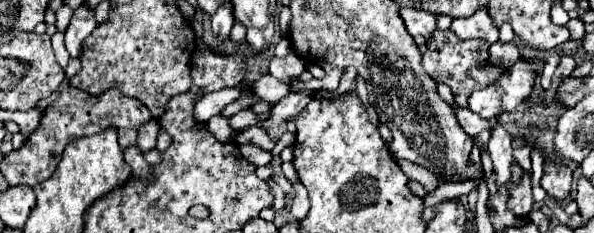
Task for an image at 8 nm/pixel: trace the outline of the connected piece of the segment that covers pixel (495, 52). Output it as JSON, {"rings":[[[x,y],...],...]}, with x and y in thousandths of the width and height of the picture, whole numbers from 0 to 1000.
{"rings":[[[830,185],[823,202],[823,270],[833,288],[850,288],[847,322],[857,313],[857,279],[874,262],[874,210],[867,202],[867,185]]]}

